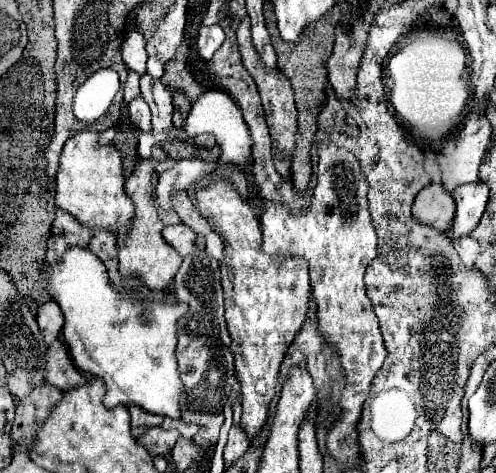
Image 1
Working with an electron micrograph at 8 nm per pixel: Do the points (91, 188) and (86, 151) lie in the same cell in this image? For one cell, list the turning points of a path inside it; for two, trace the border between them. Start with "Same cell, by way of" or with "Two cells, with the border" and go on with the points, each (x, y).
Same cell, by way of (85, 170)

